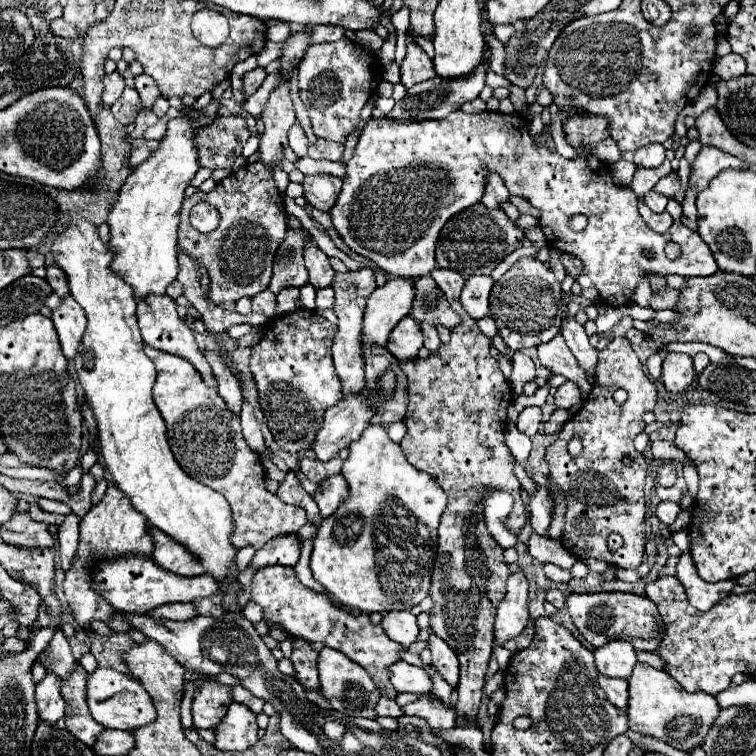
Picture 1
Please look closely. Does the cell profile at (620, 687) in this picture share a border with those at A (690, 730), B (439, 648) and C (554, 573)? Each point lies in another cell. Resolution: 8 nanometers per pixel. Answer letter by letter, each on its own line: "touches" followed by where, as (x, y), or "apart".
A: touches (627, 695)
B: apart
C: apart

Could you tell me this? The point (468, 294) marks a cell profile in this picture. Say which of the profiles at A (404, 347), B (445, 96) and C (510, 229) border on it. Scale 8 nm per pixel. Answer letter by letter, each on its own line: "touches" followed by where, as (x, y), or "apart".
A: apart
B: apart
C: touches (477, 274)

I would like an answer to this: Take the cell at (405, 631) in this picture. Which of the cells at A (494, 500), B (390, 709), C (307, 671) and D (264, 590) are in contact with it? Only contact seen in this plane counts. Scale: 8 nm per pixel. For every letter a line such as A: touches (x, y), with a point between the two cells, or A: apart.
A: apart
B: apart
C: apart
D: touches (391, 639)

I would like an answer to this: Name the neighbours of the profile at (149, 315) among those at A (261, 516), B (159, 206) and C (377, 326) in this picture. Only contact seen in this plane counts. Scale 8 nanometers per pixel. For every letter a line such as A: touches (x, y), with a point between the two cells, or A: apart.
A: touches (188, 361)
B: touches (151, 295)
C: apart

